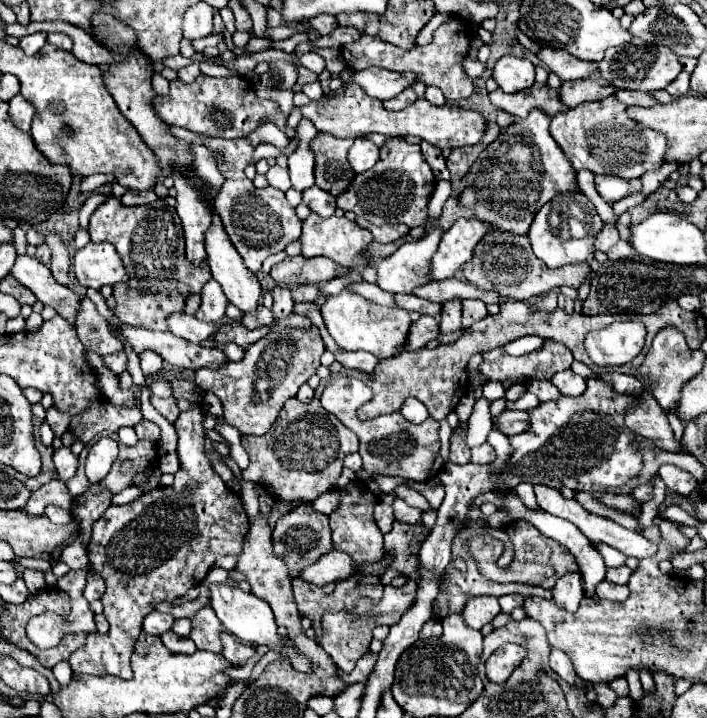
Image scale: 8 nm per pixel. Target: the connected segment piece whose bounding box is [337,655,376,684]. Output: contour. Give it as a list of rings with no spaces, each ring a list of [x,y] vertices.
[[[367,655],[361,658],[355,668],[350,673],[344,673],[340,669],[337,669],[339,677],[343,679],[347,684],[366,682],[368,676],[374,669],[376,660],[372,656]]]

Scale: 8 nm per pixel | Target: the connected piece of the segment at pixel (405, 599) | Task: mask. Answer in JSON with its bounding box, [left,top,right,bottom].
[356,582,416,614]

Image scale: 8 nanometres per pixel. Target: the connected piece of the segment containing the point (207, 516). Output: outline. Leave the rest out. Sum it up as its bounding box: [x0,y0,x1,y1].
[68,406,250,680]

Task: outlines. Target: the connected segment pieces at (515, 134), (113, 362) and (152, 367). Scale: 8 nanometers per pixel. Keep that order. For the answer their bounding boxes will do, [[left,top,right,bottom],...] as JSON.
[[460,110,578,234],[102,352,126,374],[138,350,162,376]]

